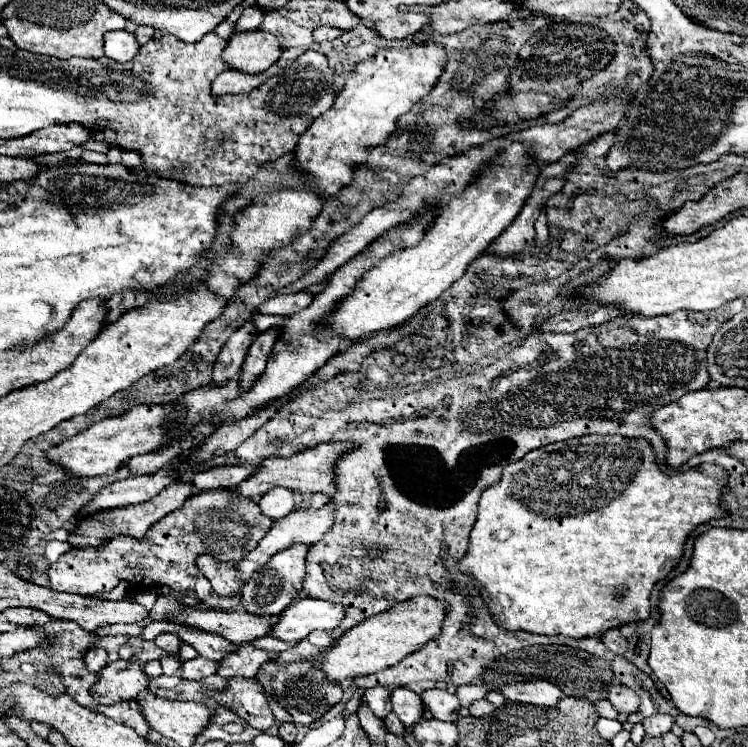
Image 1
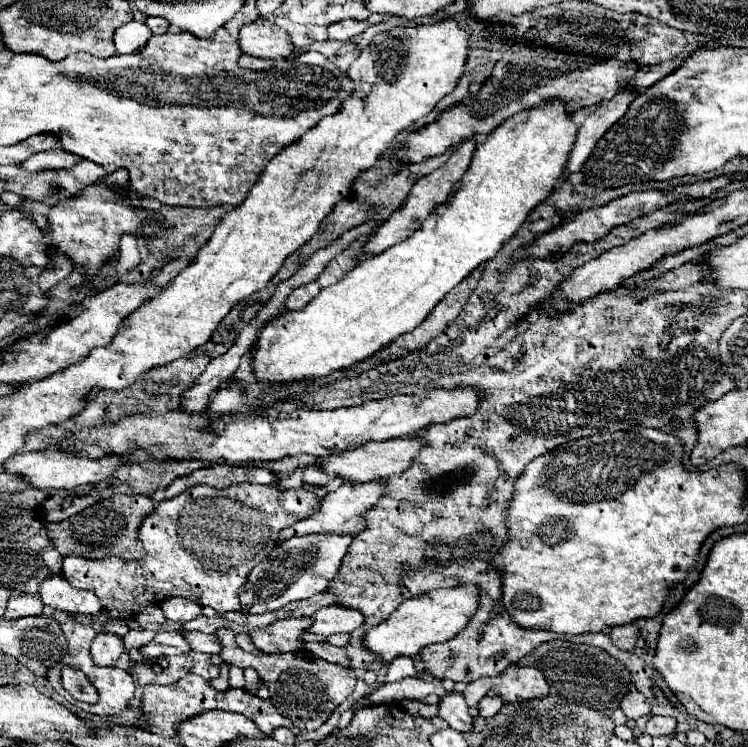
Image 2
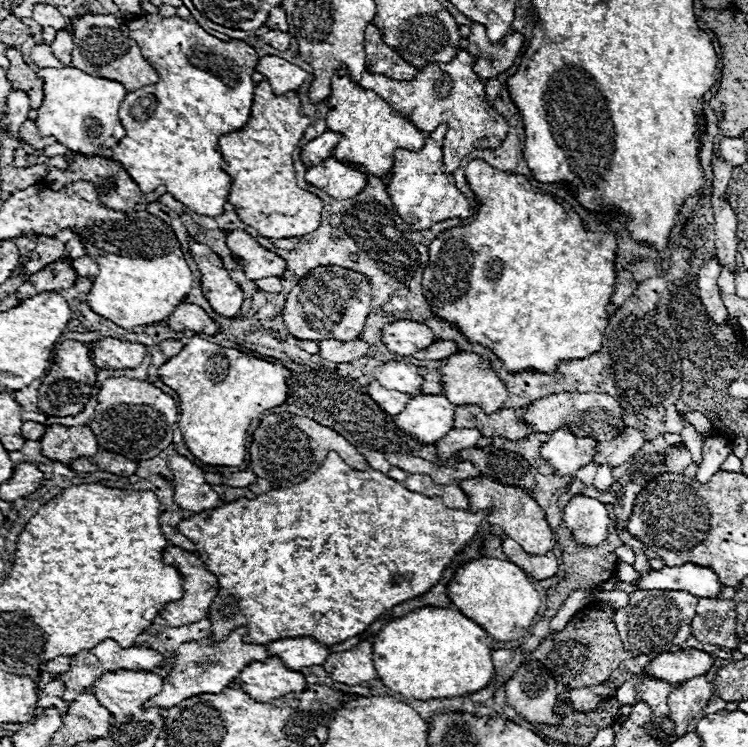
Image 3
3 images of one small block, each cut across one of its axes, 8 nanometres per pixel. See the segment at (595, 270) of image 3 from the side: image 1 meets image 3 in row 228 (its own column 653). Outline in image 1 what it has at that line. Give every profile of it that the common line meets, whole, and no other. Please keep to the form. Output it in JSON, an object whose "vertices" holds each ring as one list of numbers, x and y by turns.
{"vertices":[[592,434,592,436,580,436,580,438,548,444,548,446,528,452,522,460,508,464,504,468,502,480,482,494,478,520,472,528,470,548,466,552,466,558,462,558,458,566,464,574,470,574,474,580,478,580,478,590,484,596,488,596,490,592,490,598,488,598,490,612,494,614,496,624,506,630,524,630,524,632,548,634,548,636,562,634,570,638,586,638,594,634,604,634,610,628,650,618,650,610,652,610,650,592,654,584,666,576,666,564,668,562,676,564,682,558,686,538,696,526,712,518,726,516,726,506,722,504,722,490,726,488,726,484,728,484,728,472,716,464,702,464,698,468,692,468,686,474,666,474,664,470,660,470,656,462,656,454,644,438,626,440,624,436]]}

